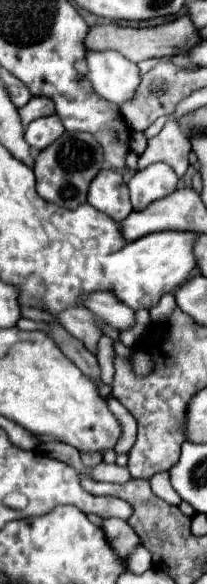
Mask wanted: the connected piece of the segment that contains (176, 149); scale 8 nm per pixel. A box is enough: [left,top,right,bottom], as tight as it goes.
[138,120,190,176]

